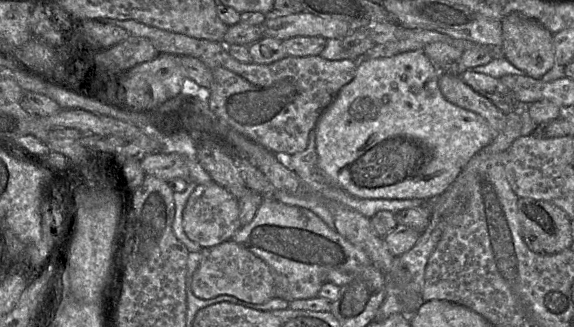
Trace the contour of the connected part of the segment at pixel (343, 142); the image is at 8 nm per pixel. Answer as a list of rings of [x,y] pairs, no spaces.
[[[422,50],[408,51],[392,57],[358,60],[354,78],[339,90],[333,101],[320,114],[315,124],[318,168],[326,179],[356,197],[367,199],[430,199],[444,192],[469,160],[492,142],[495,133],[482,116],[449,102],[443,96],[439,88],[440,74],[441,71]]]

